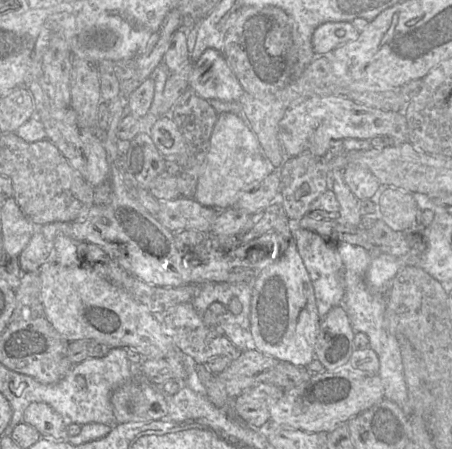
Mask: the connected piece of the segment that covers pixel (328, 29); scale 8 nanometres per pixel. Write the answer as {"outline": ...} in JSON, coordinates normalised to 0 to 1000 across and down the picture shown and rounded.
{"outline":[[[721,49],[699,62],[690,80],[697,120],[730,116],[792,85],[794,73],[777,49]]]}

